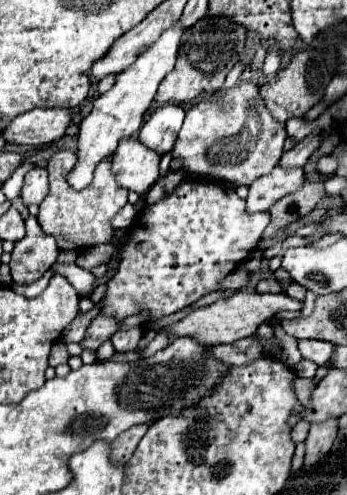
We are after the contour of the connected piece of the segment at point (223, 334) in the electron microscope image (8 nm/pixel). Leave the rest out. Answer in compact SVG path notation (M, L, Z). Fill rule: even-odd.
M237 291L235 295L227 297L227 299L217 299L213 305L209 307L201 307L201 309L195 309L191 311L185 319L177 321L171 325L171 329L161 329L155 339L141 349L141 357L151 357L153 353L157 353L159 349L167 347L169 341L177 339L177 337L191 337L195 341L199 341L201 345L221 345L221 343L235 343L239 339L245 339L245 337L251 337L257 327L263 323L263 321L269 321L275 313L279 311L299 311L303 305L295 299L291 299L289 295L285 293L267 293L267 295L261 295L261 293L245 293L245 291Z

